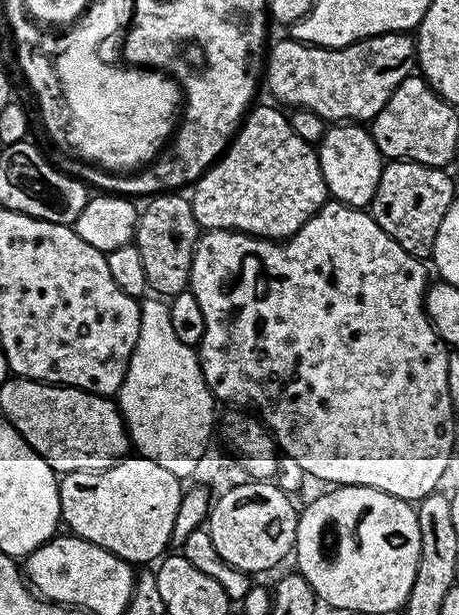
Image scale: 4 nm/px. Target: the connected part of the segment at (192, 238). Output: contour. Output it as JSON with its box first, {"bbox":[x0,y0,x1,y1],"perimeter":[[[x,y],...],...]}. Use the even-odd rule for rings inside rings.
{"bbox":[133,193,199,297],"perimeter":[[[181,193],[155,195],[146,203],[149,204],[145,208],[140,208],[133,242],[137,244],[139,258],[143,261],[149,291],[157,297],[172,297],[183,293],[189,286],[193,251],[199,238],[193,205]]]}

